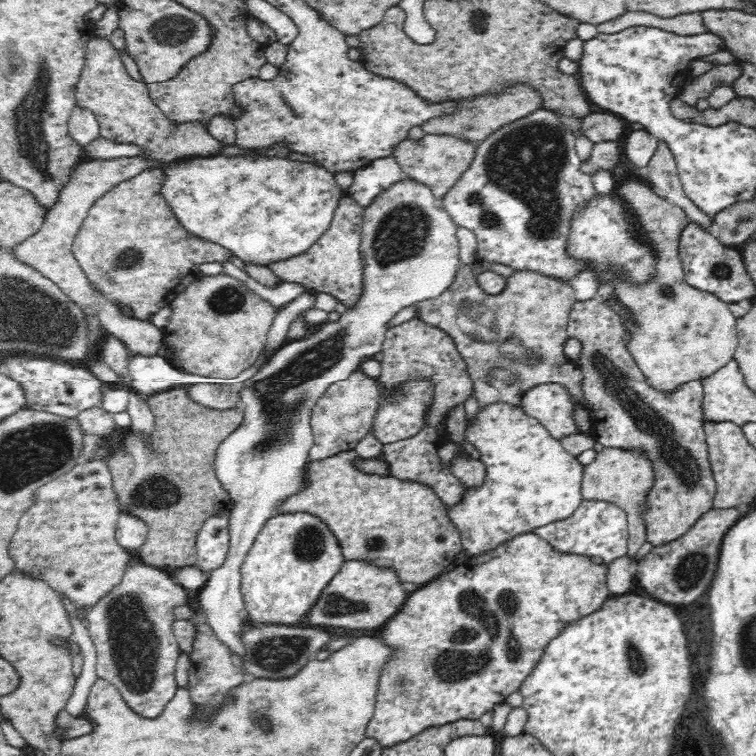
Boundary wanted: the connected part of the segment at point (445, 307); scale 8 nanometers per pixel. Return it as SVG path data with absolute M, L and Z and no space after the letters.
M462 264L454 284L442 296L418 304L418 316L434 328L442 328L456 340L458 352L466 360L472 376L474 394L480 398L480 408L494 402L520 406L520 396L528 388L554 382L566 388L572 396L578 434L594 438L596 410L584 398L584 374L574 362L568 362L564 354L564 346L570 338L570 310L576 302L570 284L528 270L508 276L502 292L490 296L478 286L470 266Z

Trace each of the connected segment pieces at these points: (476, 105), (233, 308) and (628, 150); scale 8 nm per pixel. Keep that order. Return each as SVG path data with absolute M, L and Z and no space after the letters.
M518 84L508 88L502 94L484 94L484 96L472 96L460 102L462 104L462 112L454 114L452 118L434 118L426 124L422 124L426 134L438 134L438 136L454 136L458 140L468 140L474 144L480 144L482 140L486 140L490 134L498 132L502 126L514 124L516 120L522 120L530 114L534 114L536 110L540 110L540 94L534 92L532 88Z
M224 272L194 280L168 308L170 320L164 326L164 346L170 350L170 364L188 374L222 380L238 378L258 362L278 316L278 310L268 300Z
M632 130L624 136L624 154L628 156L628 160L634 162L636 168L644 170L658 150L658 142L660 140L648 130Z

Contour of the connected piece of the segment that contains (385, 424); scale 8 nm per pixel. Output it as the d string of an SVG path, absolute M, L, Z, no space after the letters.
M424 376L404 380L396 388L382 388L382 402L374 416L372 436L382 444L392 444L392 442L400 442L416 436L422 428L426 428L426 420L430 416L434 398L436 398L436 386L430 378L424 378Z

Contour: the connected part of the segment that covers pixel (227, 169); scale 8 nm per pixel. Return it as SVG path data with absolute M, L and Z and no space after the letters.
M274 142L266 148L246 150L246 154L238 156L186 156L172 160L160 170L164 174L162 196L180 226L196 238L210 240L230 250L232 256L240 258L246 266L268 268L270 264L302 256L328 232L336 208L340 206L340 198L346 196L346 190L334 182L332 172L310 162L294 160L288 142Z

